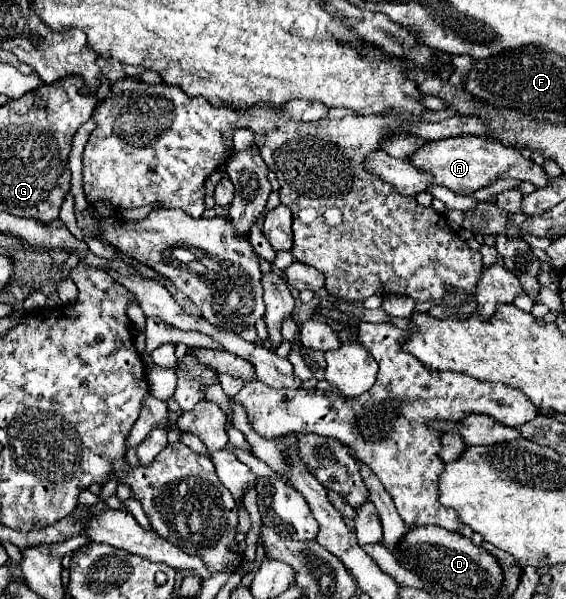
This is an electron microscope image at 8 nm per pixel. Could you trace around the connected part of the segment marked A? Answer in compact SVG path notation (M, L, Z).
M455 136L437 142L425 142L425 146L421 146L421 150L413 154L409 162L415 164L419 170L427 170L433 176L435 186L445 186L455 194L473 194L475 190L503 178L517 178L523 182L527 180L539 188L547 182L543 166L533 164L529 158L523 158L519 150L507 148L501 142L483 136Z

